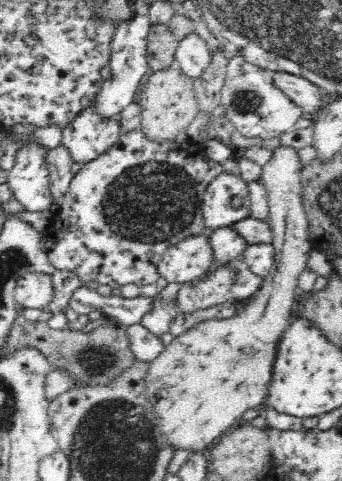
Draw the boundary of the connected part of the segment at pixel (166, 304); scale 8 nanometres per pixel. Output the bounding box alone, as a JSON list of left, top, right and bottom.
[139,283,181,337]

